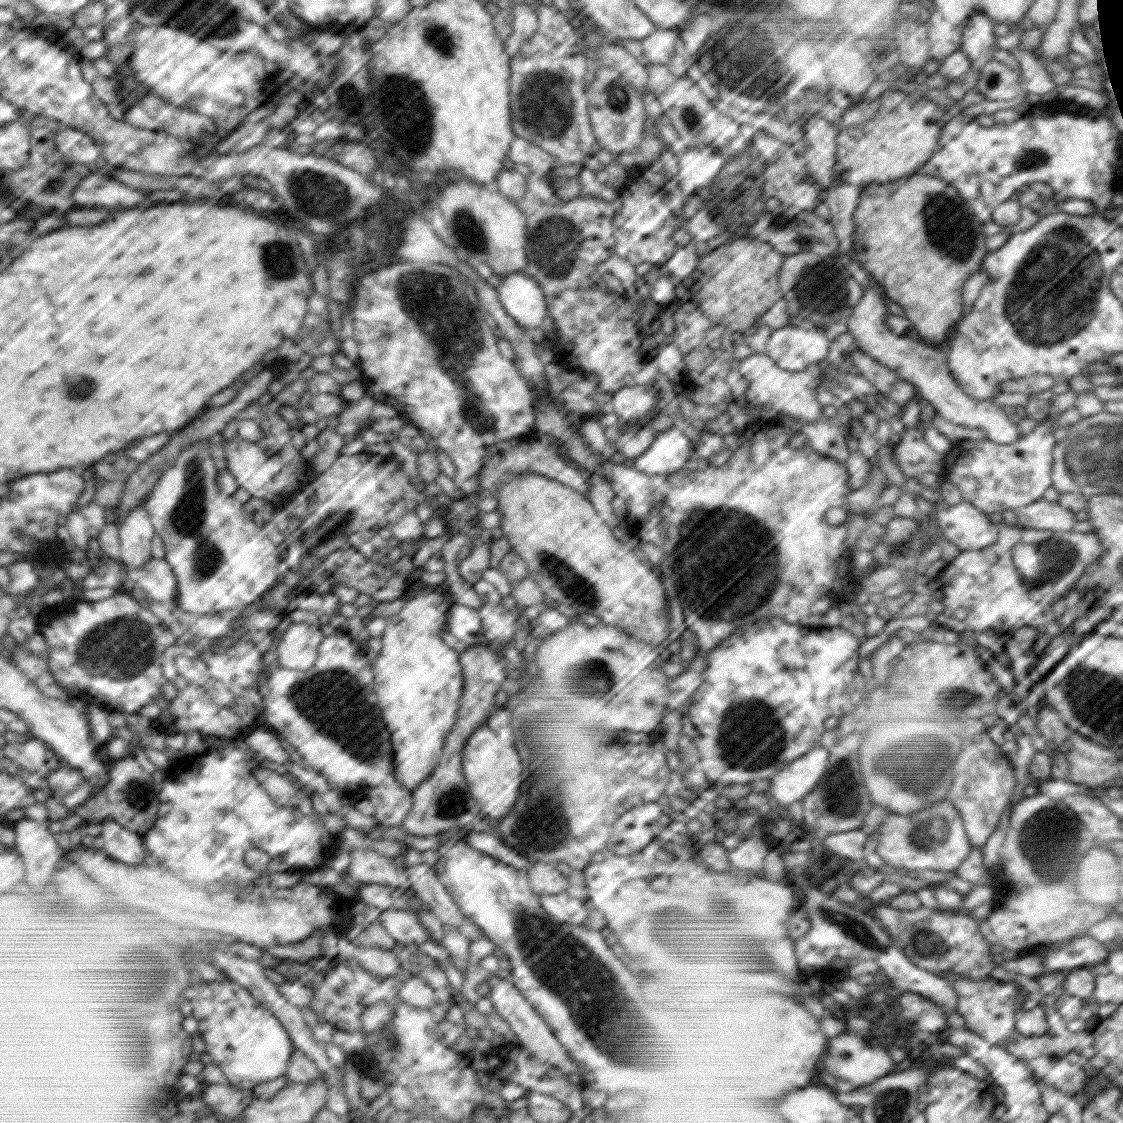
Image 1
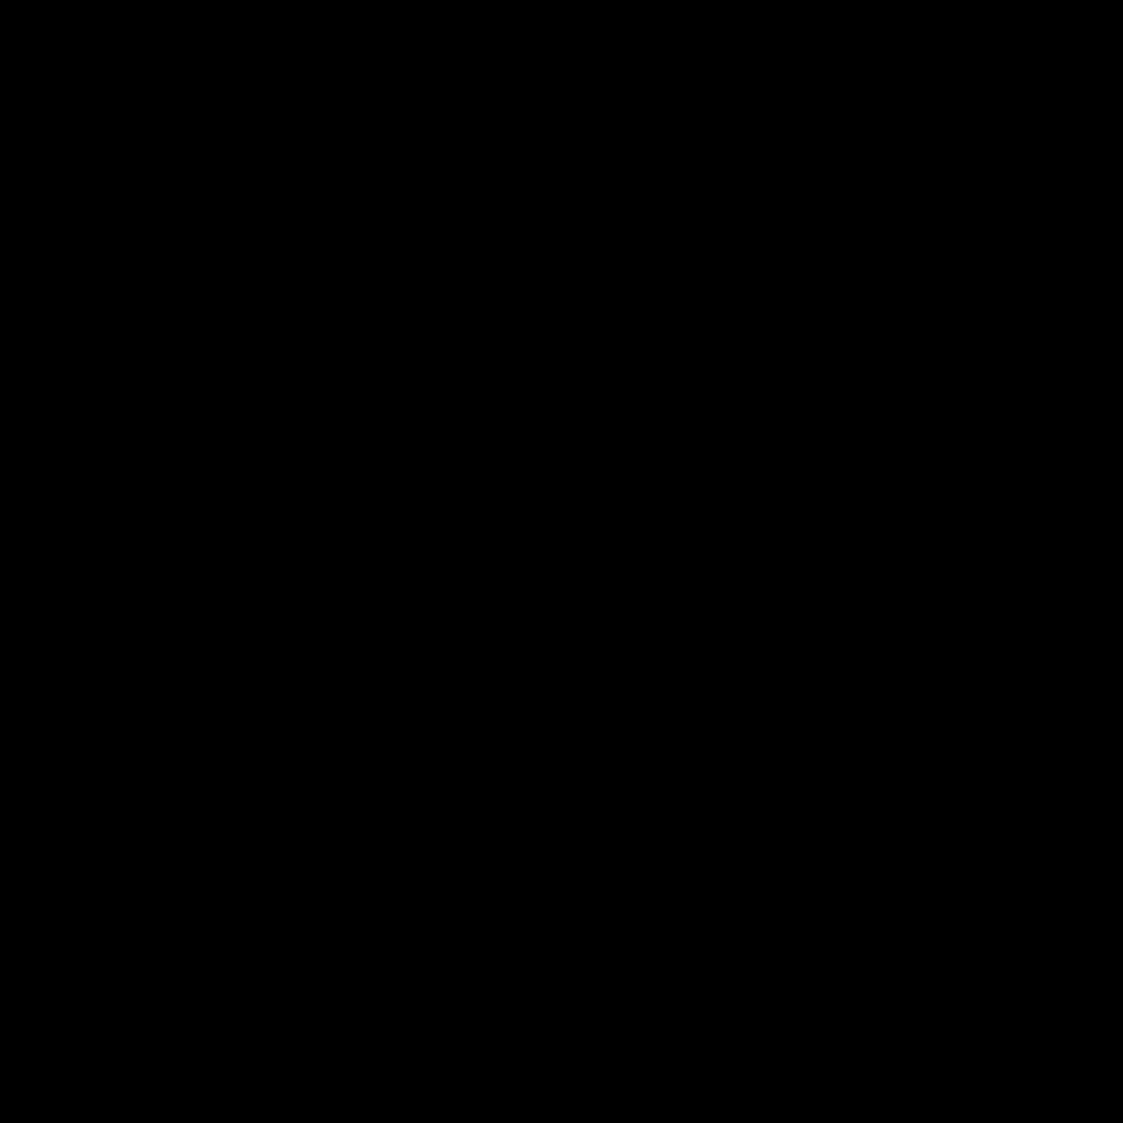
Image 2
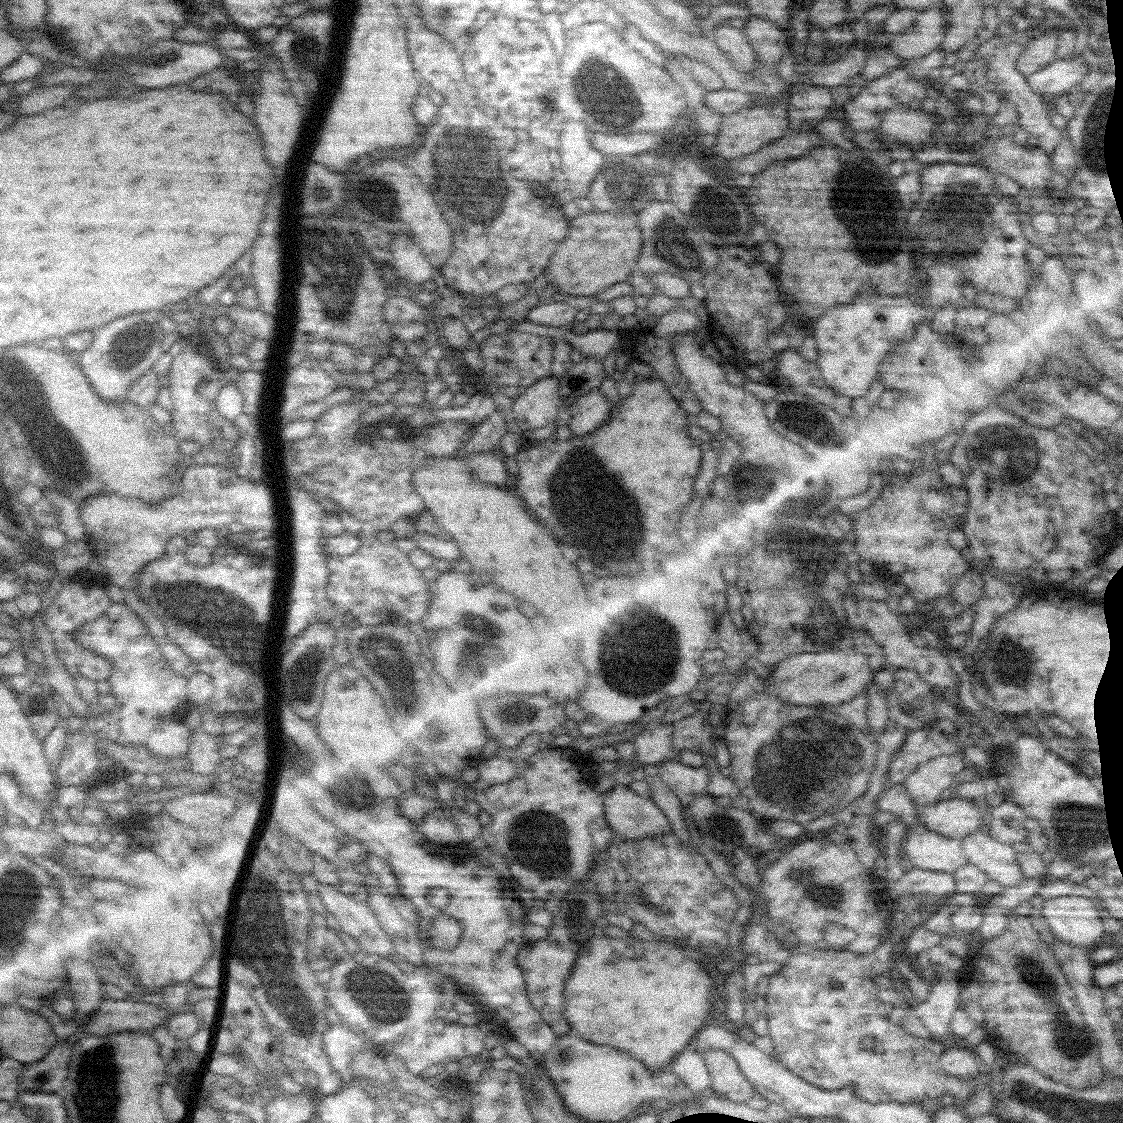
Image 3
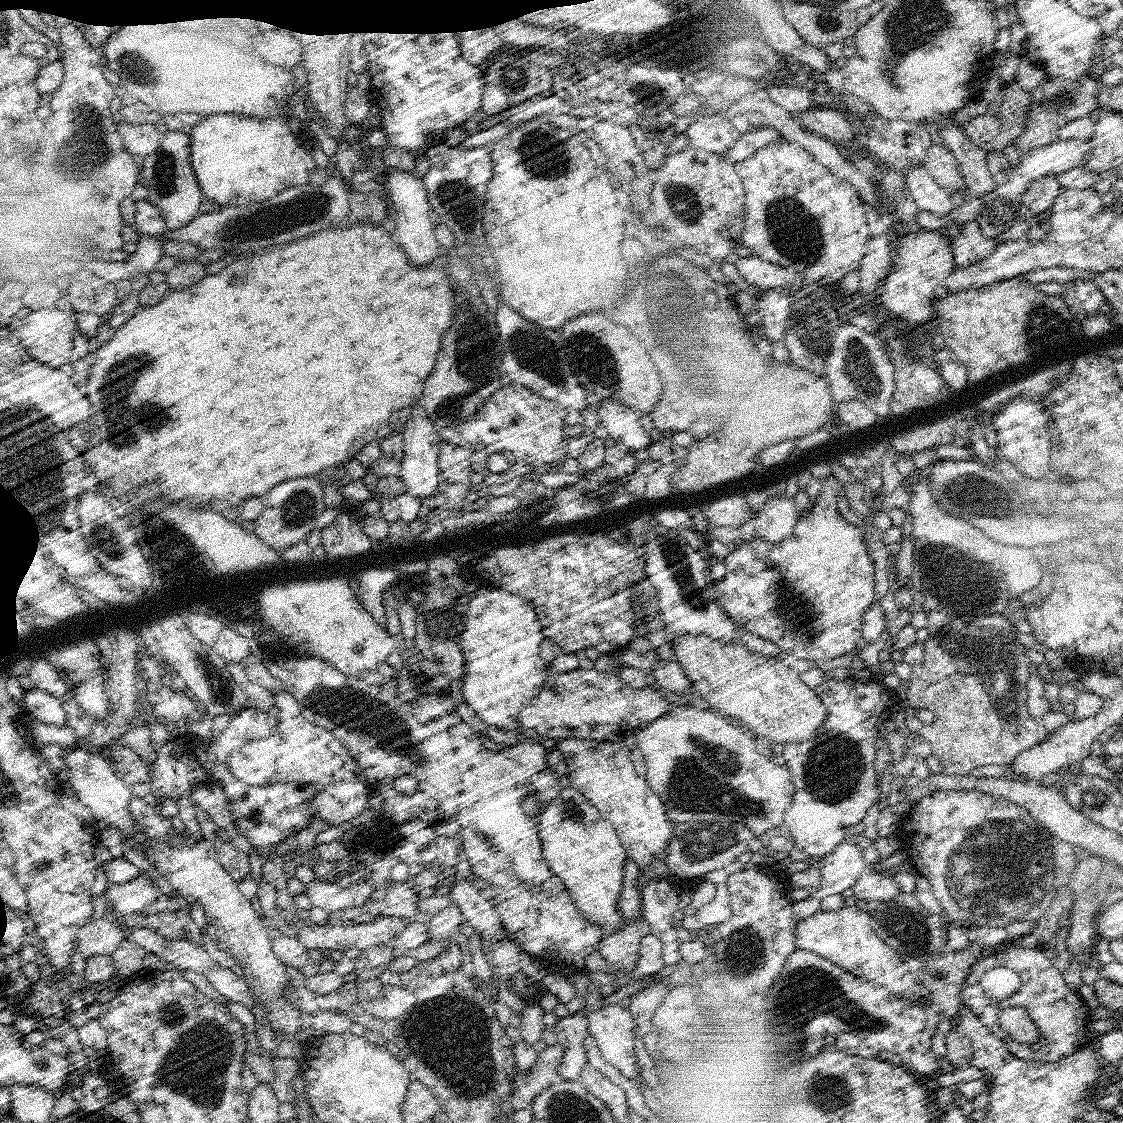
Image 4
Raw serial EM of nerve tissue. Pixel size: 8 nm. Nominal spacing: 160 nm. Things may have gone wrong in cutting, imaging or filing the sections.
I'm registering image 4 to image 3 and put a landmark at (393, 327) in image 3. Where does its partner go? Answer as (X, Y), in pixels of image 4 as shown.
(600, 474)

